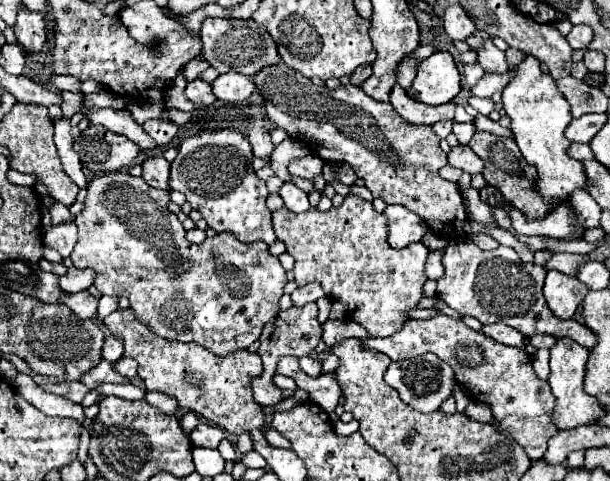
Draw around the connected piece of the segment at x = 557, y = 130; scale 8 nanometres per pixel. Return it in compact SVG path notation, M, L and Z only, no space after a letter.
M526 57L516 69L516 77L510 79L502 93L502 105L512 119L514 141L522 151L522 157L528 165L536 167L536 191L542 195L542 201L558 207L566 203L574 189L588 189L588 177L582 167L582 161L576 161L568 155L568 147L572 145L564 137L564 129L572 121L570 103L558 91L556 81L540 71L538 59Z

